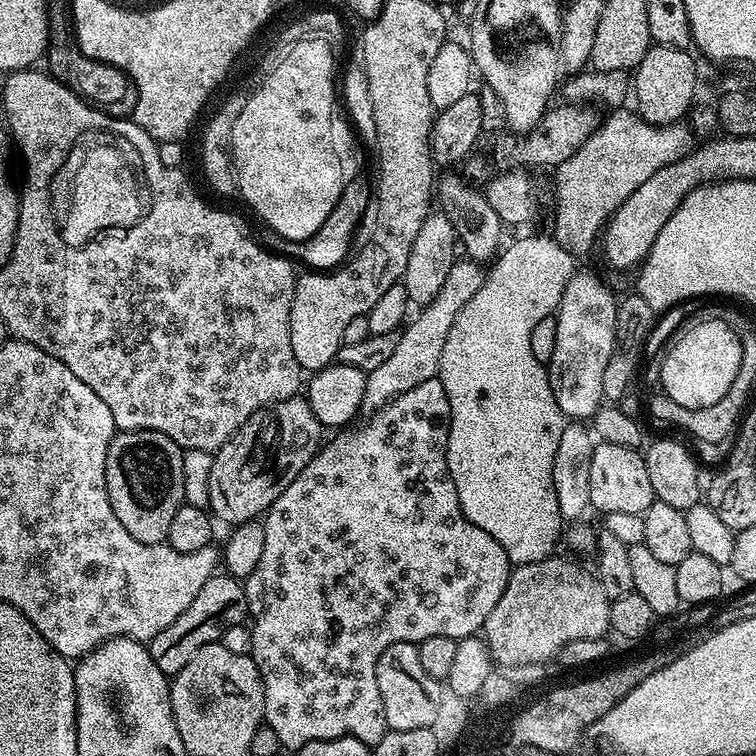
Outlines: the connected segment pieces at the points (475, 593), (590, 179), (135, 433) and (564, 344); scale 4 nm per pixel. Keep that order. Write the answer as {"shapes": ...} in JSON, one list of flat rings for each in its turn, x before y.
{"shapes":[[[440,379,418,382,414,390,398,394,367,419,357,432,344,430,333,435,336,437,317,451,316,457,302,469,298,478,294,478,294,482,290,482,290,486,278,494,262,520,266,530,262,559,258,561,254,574,243,581,252,624,250,655,264,683,264,723,274,730,274,734,278,734,278,742,285,749,299,750,315,740,333,740,343,736,353,736,369,746,377,744,386,731,376,669,378,658,382,658,382,650,386,650,386,646,394,646,394,642,417,645,421,640,435,636,454,638,459,642,468,636,477,635,483,629,486,618,490,618,490,610,498,606,498,598,502,598,502,590,506,590,508,577,512,575,513,565,508,563,506,550,494,542,490,533,474,526,458,502,458,490,454,490,454,482,448,473,450,398,446,398,446,390]],[[629,107,611,109,596,132,590,136,567,160,555,167,556,174,556,220,553,239,573,256,586,254,607,225,609,217,651,174,657,173,663,166,672,165,692,152,696,146,696,137,686,124,648,125]],[[130,430,129,432,117,431,116,436,110,442,110,450,106,454,106,490,110,498,110,506,114,506,114,515,117,516,118,522,122,522,122,526,126,526,129,534,134,534,134,538,138,538,138,542,143,544,162,544,168,539,168,527,174,514,178,514,181,504,185,503,184,498,184,479,182,478,182,458,185,449,177,446,170,438,166,438,166,434,155,432,154,430]],[[575,271,556,311,558,322,554,358,548,365,555,400,565,417,591,419,604,400,603,375,616,342,617,296,594,274]]]}

